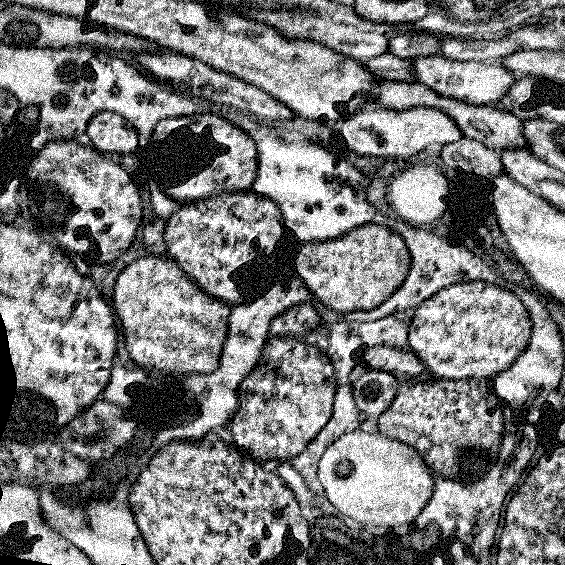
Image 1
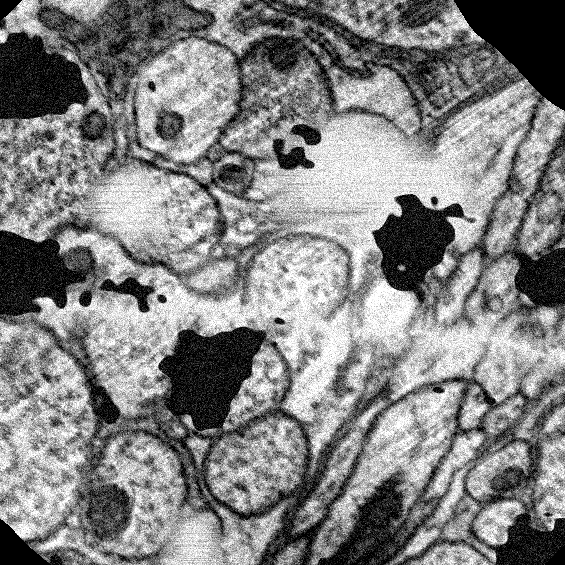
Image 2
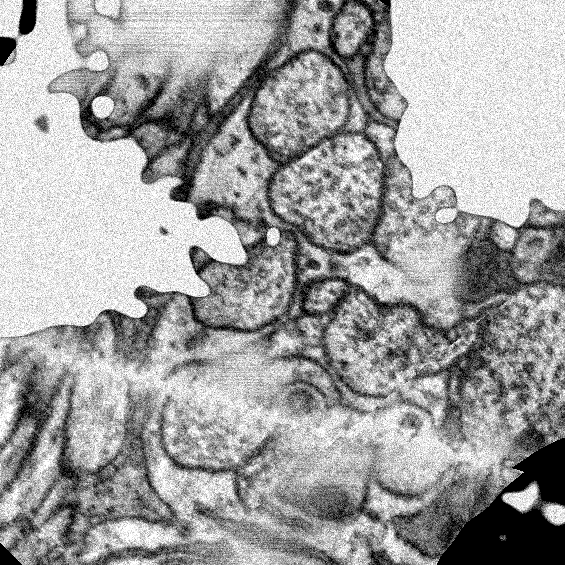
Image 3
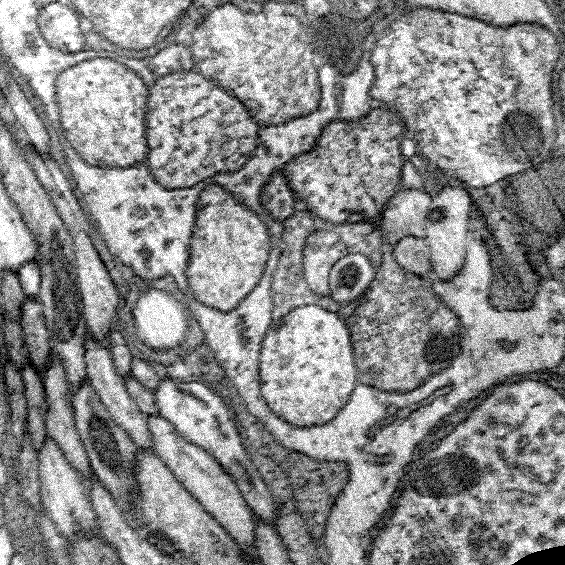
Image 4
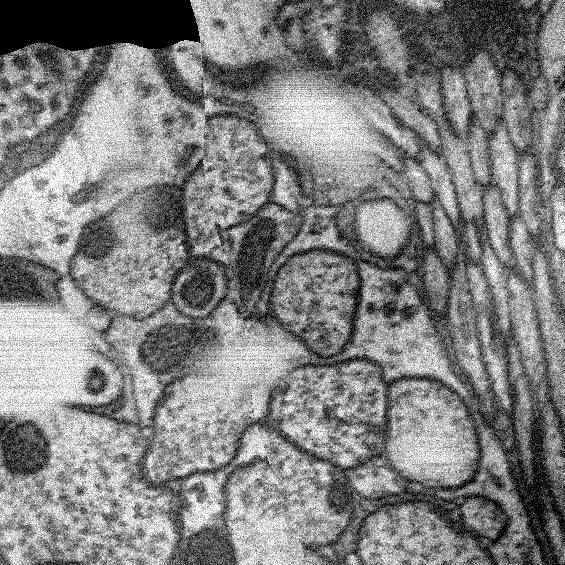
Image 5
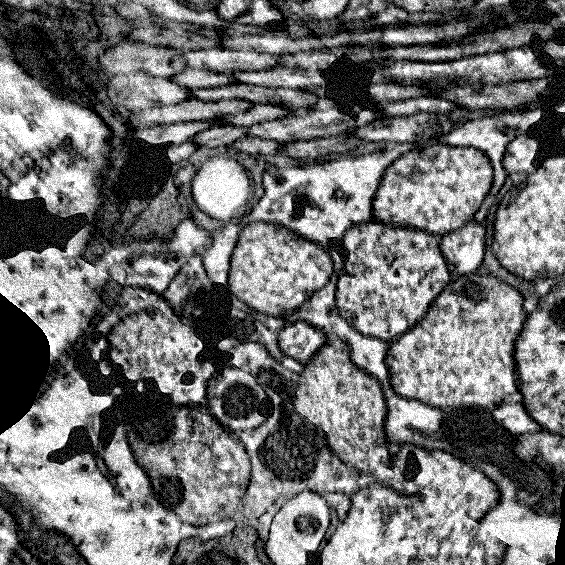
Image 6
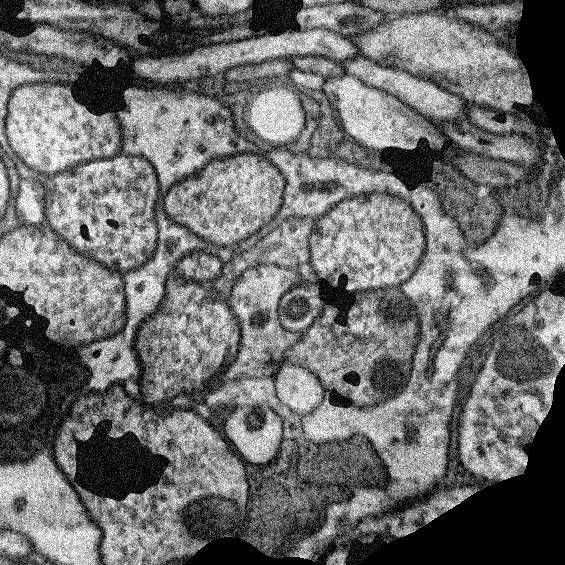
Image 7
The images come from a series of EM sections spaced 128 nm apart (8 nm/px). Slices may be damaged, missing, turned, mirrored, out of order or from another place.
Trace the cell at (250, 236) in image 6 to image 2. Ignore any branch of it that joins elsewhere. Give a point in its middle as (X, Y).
(296, 277)

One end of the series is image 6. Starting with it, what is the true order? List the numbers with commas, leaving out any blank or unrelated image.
6, 5, 7, 4, 3, 1, 2

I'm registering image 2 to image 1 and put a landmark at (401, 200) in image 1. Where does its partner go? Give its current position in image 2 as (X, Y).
(371, 312)

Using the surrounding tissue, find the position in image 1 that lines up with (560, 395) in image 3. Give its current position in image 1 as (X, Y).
(209, 547)

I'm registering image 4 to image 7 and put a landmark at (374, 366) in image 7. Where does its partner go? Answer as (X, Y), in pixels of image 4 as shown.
(426, 336)

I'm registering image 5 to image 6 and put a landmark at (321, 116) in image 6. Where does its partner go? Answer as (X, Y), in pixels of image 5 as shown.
(477, 311)

